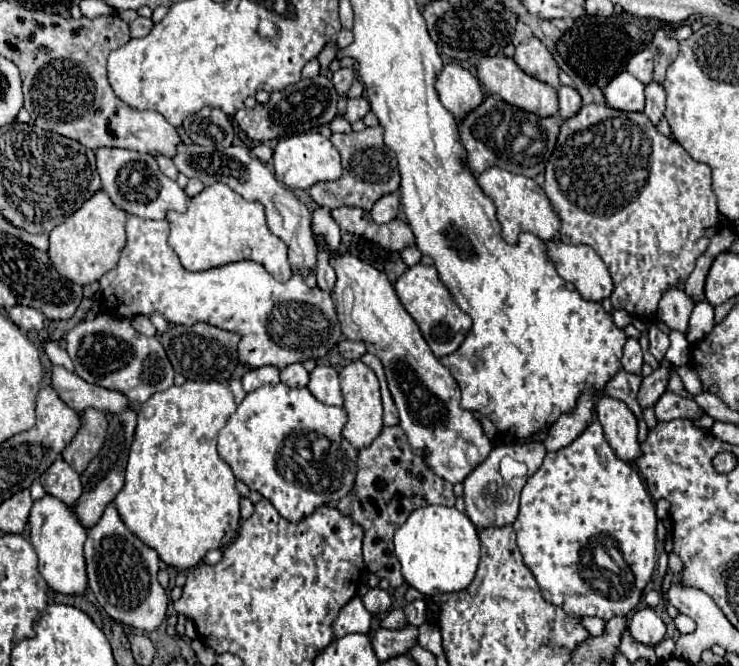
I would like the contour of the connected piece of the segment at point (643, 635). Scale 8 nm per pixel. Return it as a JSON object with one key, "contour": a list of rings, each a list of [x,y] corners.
{"contour":[[[645,607],[629,619],[629,633],[635,641],[655,647],[665,637],[665,623],[655,609]]]}

